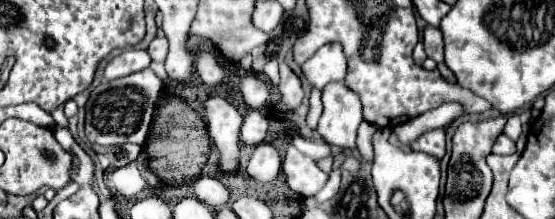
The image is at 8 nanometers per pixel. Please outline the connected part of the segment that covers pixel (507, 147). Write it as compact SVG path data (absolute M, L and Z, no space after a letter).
M504 133L496 139L496 143L494 143L494 147L492 147L492 153L496 153L496 155L512 155L512 153L516 153L516 145L514 145L514 141L512 139L508 139Z

